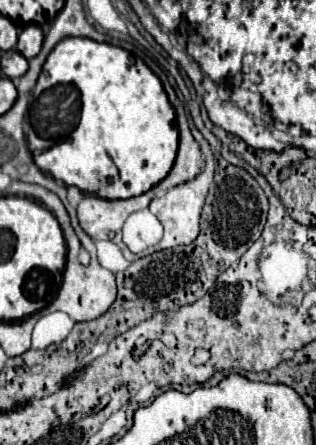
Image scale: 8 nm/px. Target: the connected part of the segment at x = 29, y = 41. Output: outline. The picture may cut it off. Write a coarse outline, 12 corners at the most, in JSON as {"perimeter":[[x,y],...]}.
{"perimeter":[[29,24],[19,34],[17,50],[25,58],[39,54],[43,30]]}

